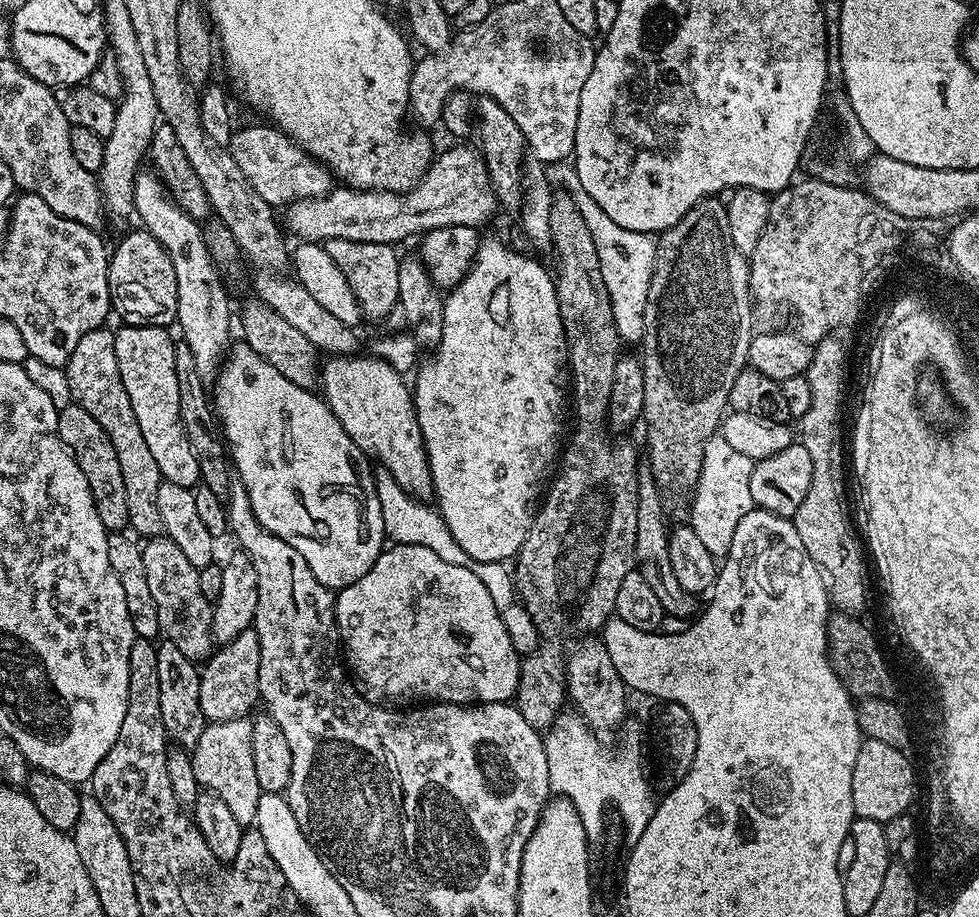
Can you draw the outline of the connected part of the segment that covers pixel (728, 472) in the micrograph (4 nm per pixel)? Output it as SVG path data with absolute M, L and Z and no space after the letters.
M723 434L712 435L705 442L700 475L694 480L696 493L692 496L690 527L694 534L698 534L702 546L706 546L706 550L710 550L712 556L727 557L734 542L734 530L738 530L738 522L742 522L742 518L746 518L746 514L753 511L754 505L750 498L750 474L753 463L746 454L734 450L734 446L730 446Z

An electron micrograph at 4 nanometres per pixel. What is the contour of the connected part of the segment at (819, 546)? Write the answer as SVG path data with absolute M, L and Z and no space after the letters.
M841 429L836 432L836 436L805 436L804 434L799 434L798 436L799 443L802 443L806 446L806 450L810 450L810 462L812 463L812 477L810 478L810 490L806 490L806 498L802 498L802 506L798 506L794 517L794 523L796 529L798 530L798 538L802 538L802 546L806 550L806 554L810 554L810 558L818 565L821 570L821 573L828 586L828 599L833 605L836 604L841 613L844 614L860 614L860 611L868 604L868 572L870 576L870 568L866 563L866 552L862 547L862 540L856 537L856 528L852 525L852 516L848 513L848 492L844 489L844 462L846 466L846 432L845 429Z

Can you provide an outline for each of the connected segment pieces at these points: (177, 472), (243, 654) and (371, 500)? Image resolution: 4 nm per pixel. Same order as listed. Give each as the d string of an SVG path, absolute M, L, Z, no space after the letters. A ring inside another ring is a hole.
M154 323L144 325L127 325L115 333L114 350L118 358L118 370L122 378L122 386L126 386L126 394L130 404L134 406L134 418L142 426L143 437L150 446L150 454L154 454L154 462L158 462L160 475L167 483L174 486L186 486L195 489L201 483L200 463L184 433L184 423L180 420L180 395L178 394L178 374L176 373L176 340L168 333L169 329Z
M255 627L243 628L224 648L213 651L200 678L200 711L209 721L241 719L259 701L260 638Z
M244 342L239 344L236 349L233 347L227 353L214 385L214 408L218 413L219 421L222 423L222 436L226 441L227 451L230 453L230 460L234 465L239 487L246 490L248 501L254 510L257 522L268 532L275 532L278 538L282 538L282 542L294 546L294 550L298 550L298 554L302 554L302 558L306 558L310 570L318 578L320 584L323 584L329 590L339 590L350 586L354 582L358 582L358 578L362 578L368 573L370 566L374 566L374 562L380 557L386 544L384 523L382 522L382 506L378 504L378 494L376 493L373 461L371 459L368 461L366 453L352 441L352 435L344 429L343 422L332 412L327 399L321 398L319 395L316 397L315 391L295 385L289 378L283 377L267 361L267 358L260 356Z

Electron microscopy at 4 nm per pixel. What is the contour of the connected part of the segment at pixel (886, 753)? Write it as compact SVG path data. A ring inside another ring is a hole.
M865 739L858 750L852 775L852 810L856 816L885 824L909 811L912 799L918 795L918 772L901 749L886 746L886 742Z

